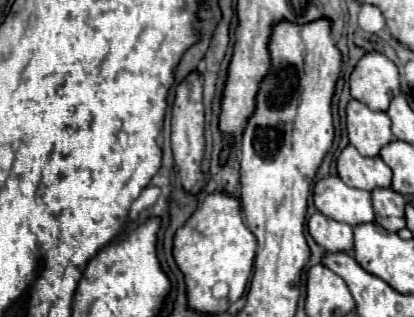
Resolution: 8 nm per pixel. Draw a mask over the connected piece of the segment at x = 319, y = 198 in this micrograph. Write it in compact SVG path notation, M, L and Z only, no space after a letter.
M327 177L313 187L315 207L335 221L351 227L375 221L371 193L347 187L339 177Z

